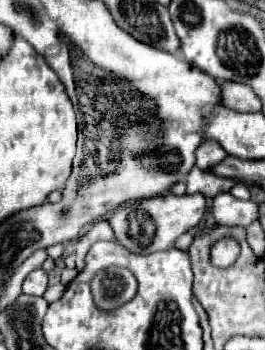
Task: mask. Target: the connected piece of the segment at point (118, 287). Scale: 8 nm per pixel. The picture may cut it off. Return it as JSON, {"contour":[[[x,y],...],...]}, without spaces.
{"contour":[[[111,267],[95,275],[95,279],[91,281],[91,289],[95,303],[101,309],[113,309],[135,297],[137,283],[133,273],[129,273],[129,269]]]}

